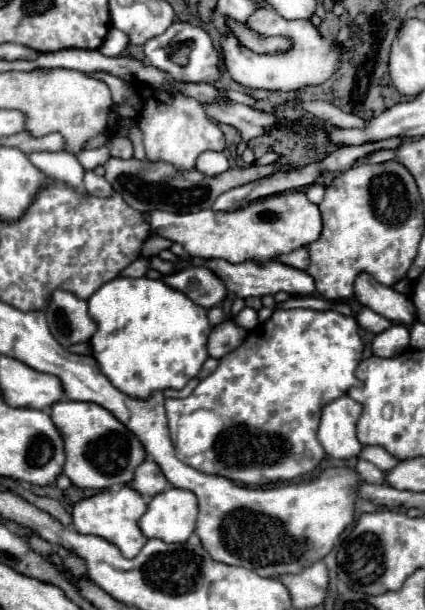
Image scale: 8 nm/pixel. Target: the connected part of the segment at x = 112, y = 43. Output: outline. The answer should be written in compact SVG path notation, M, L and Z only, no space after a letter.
M112 27L112 29L108 31L108 35L106 35L100 51L102 51L102 55L112 55L112 57L116 57L116 55L122 55L128 45L130 45L128 35L122 33L120 29L114 29L114 27Z

